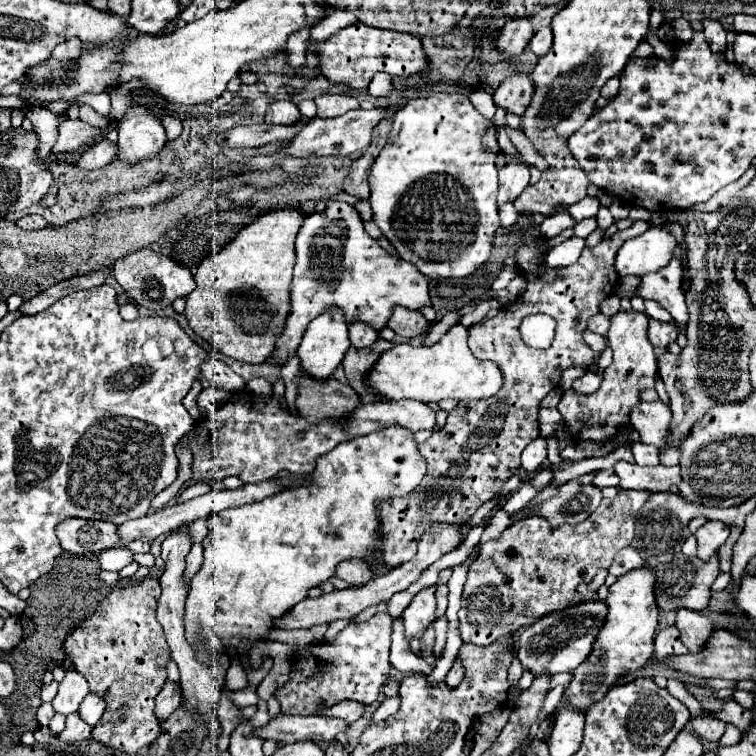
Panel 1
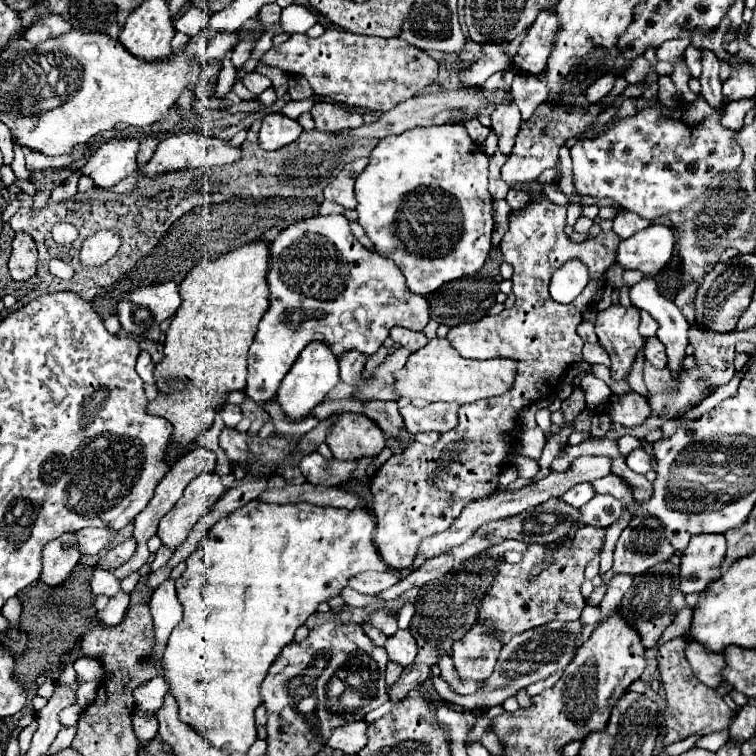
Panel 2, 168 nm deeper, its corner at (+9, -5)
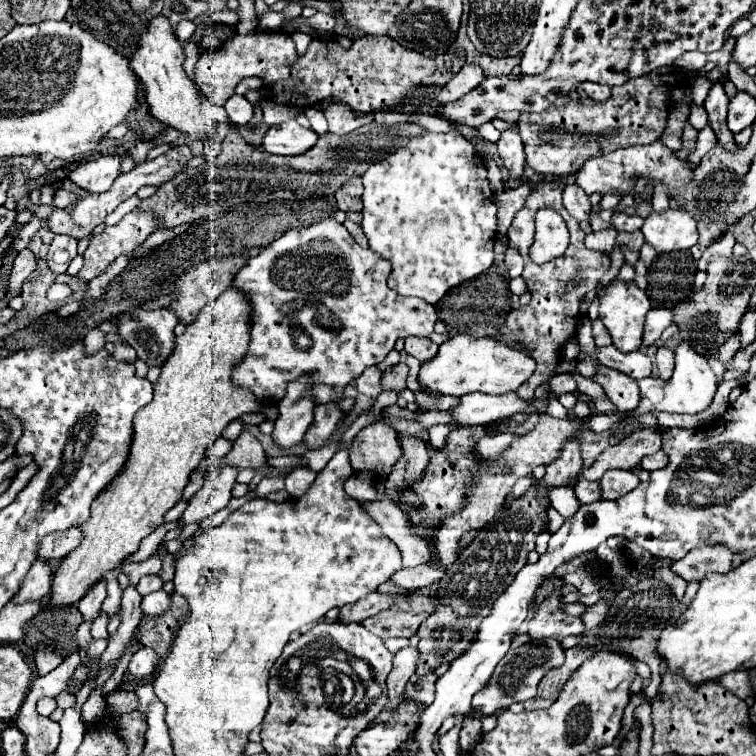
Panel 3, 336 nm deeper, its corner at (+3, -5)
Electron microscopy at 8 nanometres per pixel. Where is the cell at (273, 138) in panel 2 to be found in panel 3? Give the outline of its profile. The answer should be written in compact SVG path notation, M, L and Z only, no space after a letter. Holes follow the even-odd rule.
M288 120L280 126L272 126L264 136L264 150L278 156L298 156L308 152L318 142L318 134L312 128L302 128L296 120Z

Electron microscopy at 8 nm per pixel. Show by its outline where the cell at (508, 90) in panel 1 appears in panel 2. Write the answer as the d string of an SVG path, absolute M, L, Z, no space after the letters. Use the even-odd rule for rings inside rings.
M498 104L490 114L490 120L492 120L492 130L498 134L500 152L510 154L518 128L522 124L516 104Z

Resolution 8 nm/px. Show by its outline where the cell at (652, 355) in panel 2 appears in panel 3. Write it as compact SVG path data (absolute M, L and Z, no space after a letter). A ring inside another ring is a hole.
M660 348L656 352L656 366L662 380L670 380L674 372L674 352L668 348Z

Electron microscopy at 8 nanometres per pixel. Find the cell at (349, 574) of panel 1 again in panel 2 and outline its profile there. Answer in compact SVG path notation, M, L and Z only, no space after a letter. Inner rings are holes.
M362 572L348 580L348 588L362 594L380 594L392 584L396 584L398 580L400 578L392 572Z

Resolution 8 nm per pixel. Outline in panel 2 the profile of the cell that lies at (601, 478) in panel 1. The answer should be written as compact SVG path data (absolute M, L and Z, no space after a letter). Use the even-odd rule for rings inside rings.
M584 482L584 484L578 484L578 486L574 486L572 490L568 490L568 492L562 496L562 500L568 502L570 506L580 508L580 506L586 504L592 496L594 496L594 486L592 486L592 482Z

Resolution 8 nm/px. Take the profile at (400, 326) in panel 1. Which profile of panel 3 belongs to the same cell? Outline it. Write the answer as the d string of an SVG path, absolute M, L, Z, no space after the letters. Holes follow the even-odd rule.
M410 336L406 338L406 348L408 354L412 354L414 358L418 358L422 364L428 362L432 356L436 356L438 352L438 344L434 344L428 338L418 338L418 336Z

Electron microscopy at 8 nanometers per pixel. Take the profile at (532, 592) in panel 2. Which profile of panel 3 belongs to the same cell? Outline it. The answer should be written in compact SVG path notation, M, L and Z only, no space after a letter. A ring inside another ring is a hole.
M552 598L536 608L534 618L528 622L528 634L532 640L562 640L566 636L580 636L584 624L580 618L560 612L560 600Z

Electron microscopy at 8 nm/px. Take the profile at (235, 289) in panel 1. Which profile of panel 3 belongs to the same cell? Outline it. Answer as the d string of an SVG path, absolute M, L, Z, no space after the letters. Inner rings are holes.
M228 288L214 304L202 308L198 318L186 326L186 332L176 338L168 364L154 384L152 402L134 416L132 448L124 472L92 502L90 518L78 526L82 530L80 546L68 552L52 574L50 608L78 604L92 584L104 580L106 572L116 570L132 556L142 538L154 532L164 522L164 514L180 500L206 448L232 420L260 410L250 390L236 388L230 382L232 368L246 354L250 342L248 308L246 296Z

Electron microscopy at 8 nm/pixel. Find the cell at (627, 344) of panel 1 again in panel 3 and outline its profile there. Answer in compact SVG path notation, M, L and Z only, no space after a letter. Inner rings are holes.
M616 276L606 288L604 292L598 296L600 300L600 320L604 322L604 326L608 328L614 346L620 348L622 352L632 352L632 350L640 350L642 346L642 330L644 330L644 318L648 314L648 310L652 308L648 296L644 290L640 290L636 286L634 280L624 282L620 280L620 276Z

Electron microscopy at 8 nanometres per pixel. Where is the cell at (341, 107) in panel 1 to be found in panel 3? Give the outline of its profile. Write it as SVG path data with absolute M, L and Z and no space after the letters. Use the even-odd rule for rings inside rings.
M340 102L328 104L328 108L324 110L324 116L328 120L328 126L330 126L332 134L348 134L348 132L352 132L360 126L366 126L374 120L372 114L352 112L346 104L340 104Z

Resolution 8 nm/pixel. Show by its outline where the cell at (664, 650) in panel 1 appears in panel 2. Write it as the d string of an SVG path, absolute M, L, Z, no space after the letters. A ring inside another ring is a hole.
M678 636L678 638L664 642L656 654L660 680L666 690L666 710L662 712L664 728L660 728L660 734L662 734L666 746L682 740L694 732L710 734L716 730L724 730L732 716L732 708L728 708L728 704L722 700L722 696L718 696L716 690L704 686L698 678L694 678L692 668L684 656L684 646L686 646L686 640L682 636Z

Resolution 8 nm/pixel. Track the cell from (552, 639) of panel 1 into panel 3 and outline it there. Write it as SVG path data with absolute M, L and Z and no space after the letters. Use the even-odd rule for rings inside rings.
M532 640L520 648L512 648L498 662L498 666L492 674L490 686L476 692L476 696L472 698L472 708L480 716L490 716L490 714L506 710L512 702L526 702L530 698L534 698L536 686L538 686L540 678L544 676L544 672L548 672L554 666L560 666L562 662L564 662L564 650L560 648L560 644L556 640Z

